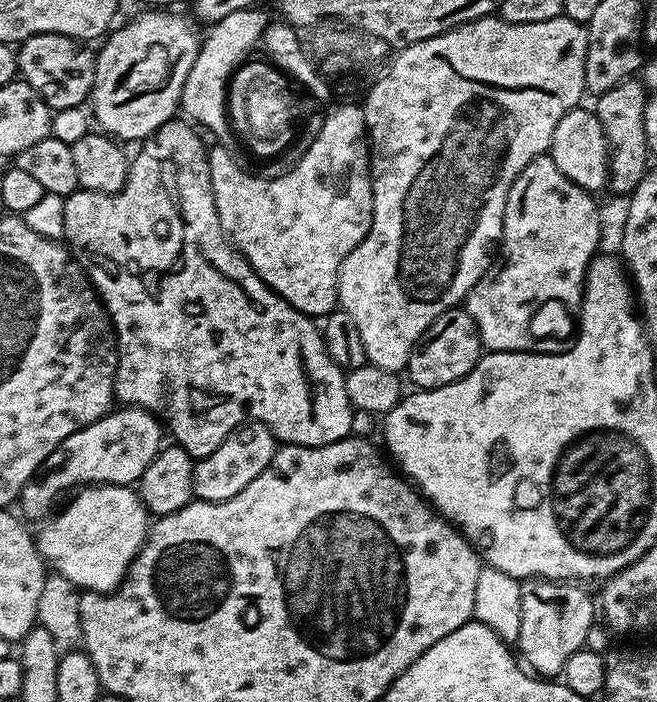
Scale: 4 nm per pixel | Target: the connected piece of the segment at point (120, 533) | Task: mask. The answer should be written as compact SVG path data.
M123 484L84 486L73 496L76 497L41 527L45 528L35 537L36 546L45 561L56 564L55 571L77 589L115 592L148 537L150 513L139 495Z

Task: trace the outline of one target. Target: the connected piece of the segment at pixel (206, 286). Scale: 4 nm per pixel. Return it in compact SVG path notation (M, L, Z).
M173 118L168 120L161 126L160 129L147 140L139 145L140 153L137 156L131 157L128 166L128 181L126 186L120 192L115 194L102 194L101 192L86 192L78 190L74 194L64 197L64 240L70 245L71 251L74 253L75 259L78 261L81 268L88 274L89 280L92 282L93 288L96 289L101 300L104 301L104 307L108 310L108 318L112 321L112 327L116 333L116 386L114 389L114 396L121 405L131 406L133 408L144 408L146 411L152 413L153 416L159 418L172 431L171 439L179 444L181 448L185 448L194 458L208 456L214 450L218 450L220 443L232 433L233 428L240 427L245 422L255 422L257 424L265 424L268 429L272 431L272 435L276 437L277 441L284 444L297 444L298 446L306 446L307 448L317 448L318 446L326 446L330 442L338 442L345 439L352 430L352 414L353 406L350 398L346 394L346 382L344 377L346 375L345 369L339 368L334 362L334 358L330 358L330 354L324 345L324 338L321 329L318 327L317 321L311 316L306 316L299 312L294 306L290 306L285 300L279 296L278 293L270 288L267 282L255 272L253 268L248 265L248 261L240 255L232 246L231 240L225 236L220 219L218 218L218 210L214 202L214 190L212 189L212 179L210 178L210 166L208 165L209 149L200 141L196 128L191 123L185 122L180 118Z

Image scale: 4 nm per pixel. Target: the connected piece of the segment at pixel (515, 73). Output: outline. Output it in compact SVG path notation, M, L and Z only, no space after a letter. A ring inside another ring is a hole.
M495 15L484 16L480 20L474 20L471 24L464 24L460 28L452 28L448 32L443 32L440 36L435 36L429 40L418 42L409 48L401 48L395 53L396 61L388 68L388 73L373 86L368 92L368 97L362 100L364 110L364 127L366 135L370 141L370 171L372 174L372 228L368 232L368 237L358 245L352 253L347 256L340 267L340 283L338 285L338 304L350 318L354 318L354 323L358 326L358 334L362 334L362 346L366 346L366 358L369 364L378 366L382 370L400 374L407 369L408 356L412 352L412 347L422 338L424 331L430 327L436 319L446 310L457 307L467 297L468 291L472 289L478 281L483 280L488 268L488 255L492 252L492 243L499 241L504 235L504 211L506 210L506 198L510 194L510 186L518 178L518 174L533 160L535 156L543 156L551 149L554 126L574 107L581 103L580 95L585 95L584 71L586 70L586 50L588 49L588 29L577 20L570 19L569 16L559 16L550 18L546 22L530 22L529 24L508 24L505 20L497 18Z

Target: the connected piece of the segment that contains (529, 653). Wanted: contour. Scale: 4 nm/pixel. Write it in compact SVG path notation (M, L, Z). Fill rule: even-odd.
M543 578L525 580L520 585L519 655L523 663L541 677L559 677L570 654L589 643L588 631L591 630L592 623L598 620L598 608L593 597L591 600L579 587L583 588L576 582Z

